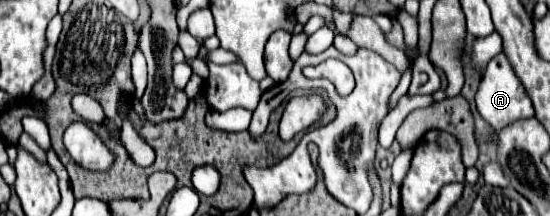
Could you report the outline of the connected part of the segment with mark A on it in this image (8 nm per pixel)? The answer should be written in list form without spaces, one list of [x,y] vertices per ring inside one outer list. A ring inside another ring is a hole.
[[[500,53],[498,57],[494,57],[488,63],[484,75],[486,77],[482,77],[482,83],[480,83],[478,93],[476,93],[476,107],[494,131],[504,129],[510,121],[516,121],[516,119],[522,119],[522,117],[534,117],[532,101],[530,101],[522,81],[516,77],[516,73],[514,73],[514,69],[512,69],[512,65],[510,65],[510,61],[504,53]]]

